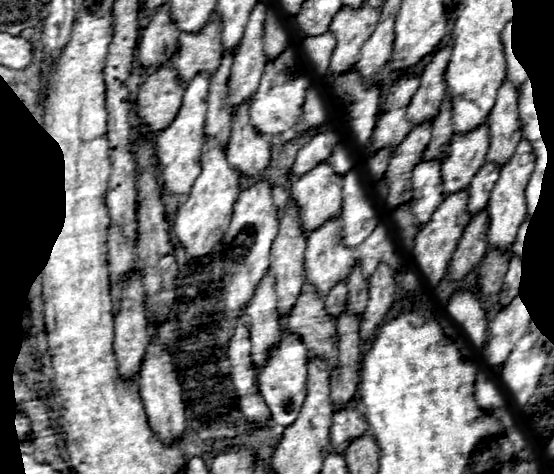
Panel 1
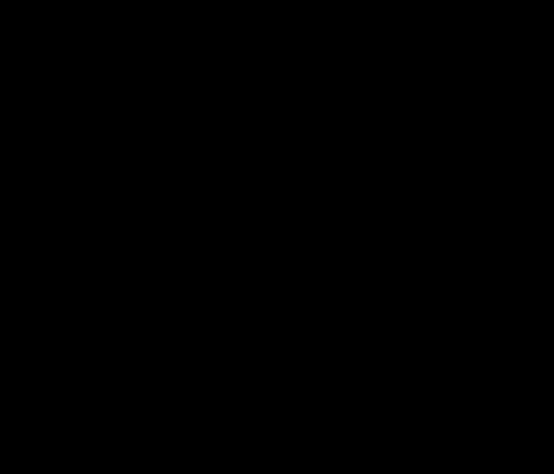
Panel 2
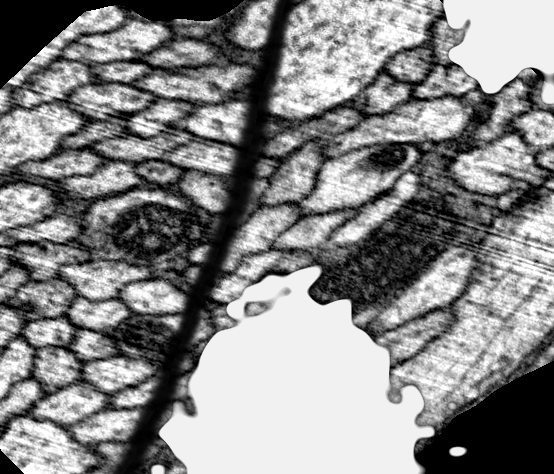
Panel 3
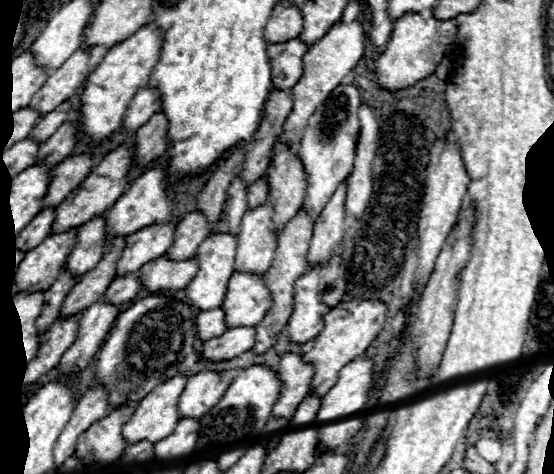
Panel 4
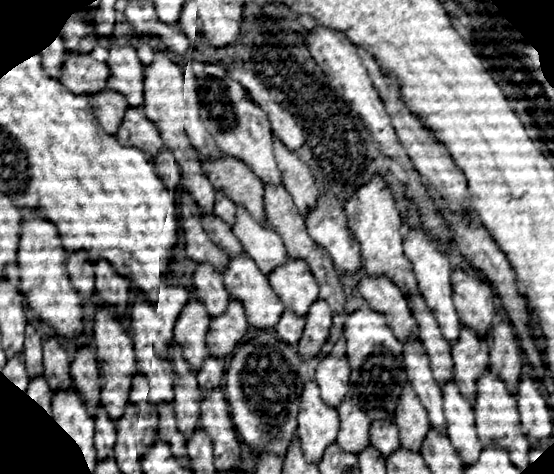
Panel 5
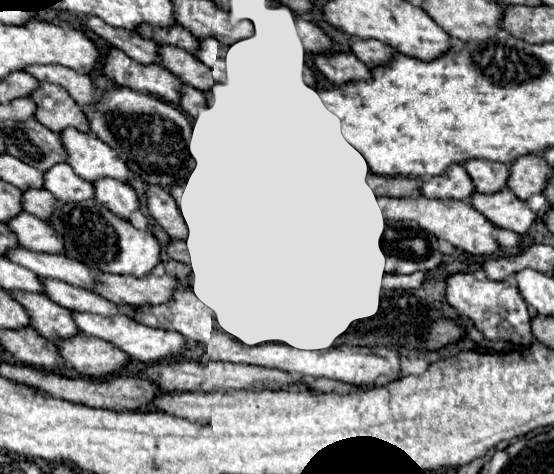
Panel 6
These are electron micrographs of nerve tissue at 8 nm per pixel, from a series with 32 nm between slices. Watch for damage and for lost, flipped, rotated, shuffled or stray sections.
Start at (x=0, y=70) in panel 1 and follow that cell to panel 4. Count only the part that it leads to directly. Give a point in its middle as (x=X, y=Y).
(x=479, y=465)

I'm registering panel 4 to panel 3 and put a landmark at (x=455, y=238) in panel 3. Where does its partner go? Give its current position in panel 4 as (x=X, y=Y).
(x=430, y=132)

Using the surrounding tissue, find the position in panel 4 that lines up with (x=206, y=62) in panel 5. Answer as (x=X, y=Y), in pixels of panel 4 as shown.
(x=355, y=86)

